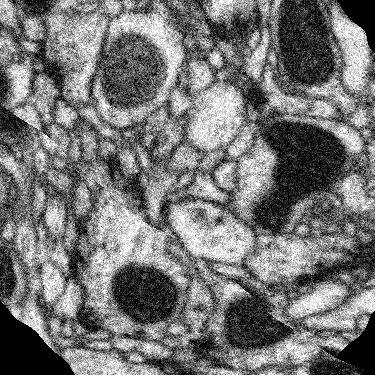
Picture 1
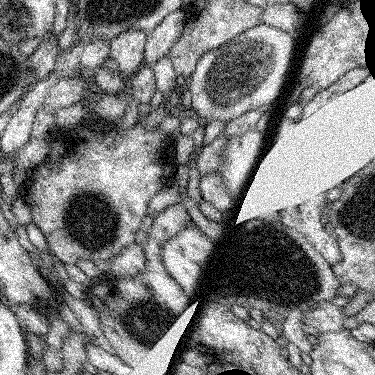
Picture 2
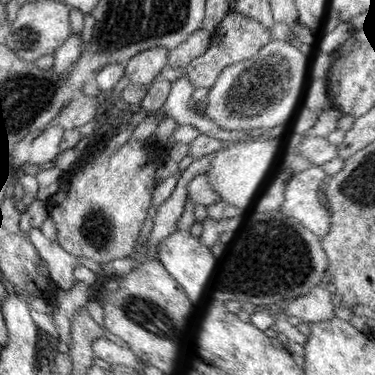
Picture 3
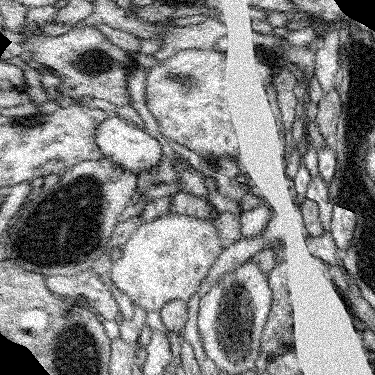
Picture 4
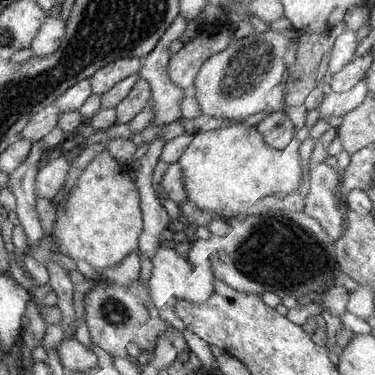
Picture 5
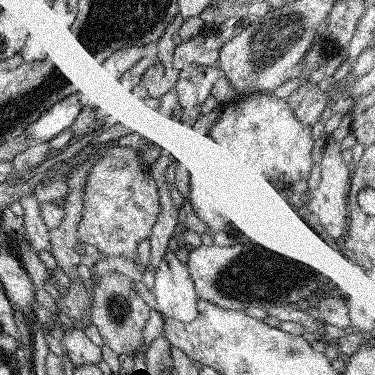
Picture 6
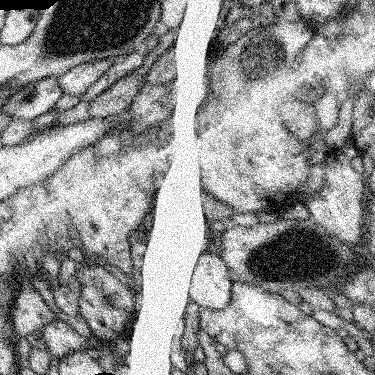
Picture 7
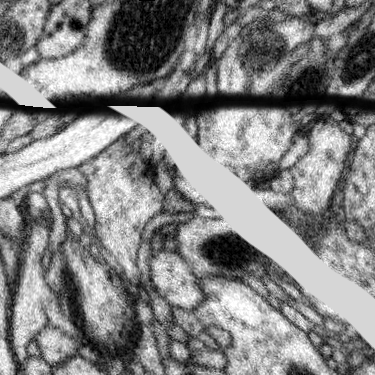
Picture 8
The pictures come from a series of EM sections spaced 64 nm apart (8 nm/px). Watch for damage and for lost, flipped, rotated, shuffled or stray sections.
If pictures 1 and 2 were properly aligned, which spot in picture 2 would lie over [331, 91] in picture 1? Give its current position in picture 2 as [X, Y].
[354, 254]

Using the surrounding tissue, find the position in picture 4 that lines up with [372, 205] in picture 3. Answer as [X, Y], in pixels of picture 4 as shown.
[50, 332]

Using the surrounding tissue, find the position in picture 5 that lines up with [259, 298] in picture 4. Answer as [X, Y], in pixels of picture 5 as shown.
[208, 76]

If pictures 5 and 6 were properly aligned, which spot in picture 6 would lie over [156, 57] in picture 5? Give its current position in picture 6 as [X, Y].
[161, 45]

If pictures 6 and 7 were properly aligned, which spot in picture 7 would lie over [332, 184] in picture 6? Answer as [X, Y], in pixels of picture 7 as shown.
[347, 192]

